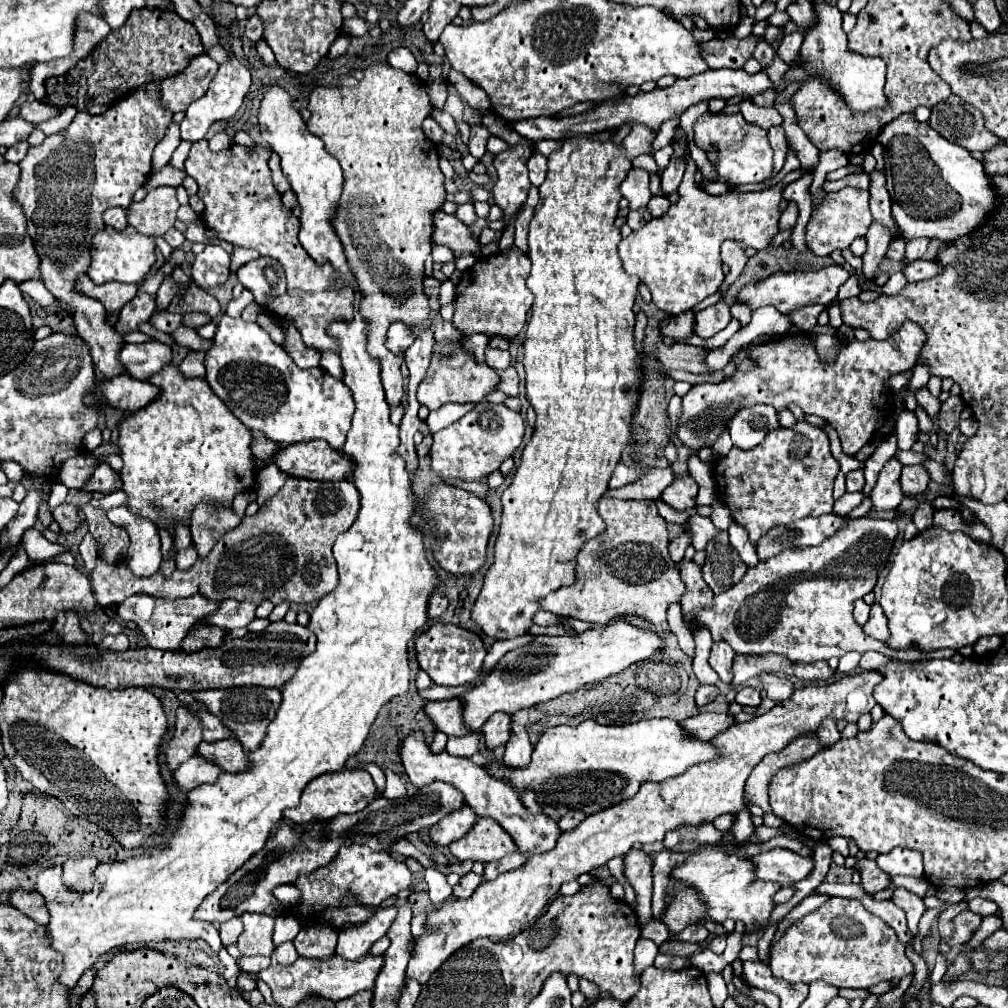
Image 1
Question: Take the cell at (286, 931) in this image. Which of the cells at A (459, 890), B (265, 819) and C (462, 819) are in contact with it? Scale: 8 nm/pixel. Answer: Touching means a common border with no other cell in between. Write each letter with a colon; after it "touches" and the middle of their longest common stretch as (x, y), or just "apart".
A: apart
B: apart
C: apart

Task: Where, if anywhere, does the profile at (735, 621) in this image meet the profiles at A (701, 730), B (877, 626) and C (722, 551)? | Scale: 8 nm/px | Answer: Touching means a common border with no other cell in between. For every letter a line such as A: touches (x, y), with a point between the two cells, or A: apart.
A: apart
B: touches (871, 636)
C: touches (734, 585)

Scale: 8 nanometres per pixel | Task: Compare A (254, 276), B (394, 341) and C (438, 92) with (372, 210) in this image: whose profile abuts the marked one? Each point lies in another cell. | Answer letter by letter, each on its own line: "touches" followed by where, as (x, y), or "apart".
A: apart
B: touches (388, 331)
C: touches (429, 96)

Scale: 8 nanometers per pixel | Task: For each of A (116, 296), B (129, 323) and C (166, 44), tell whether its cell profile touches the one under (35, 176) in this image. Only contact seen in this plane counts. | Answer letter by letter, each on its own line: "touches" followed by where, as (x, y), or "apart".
A: touches (88, 295)
B: touches (116, 331)
C: touches (117, 101)

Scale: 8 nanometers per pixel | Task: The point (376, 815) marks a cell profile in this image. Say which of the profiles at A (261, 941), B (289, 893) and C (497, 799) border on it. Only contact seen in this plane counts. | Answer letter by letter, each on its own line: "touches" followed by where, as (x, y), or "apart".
A: touches (255, 912)
B: touches (279, 886)
C: touches (445, 782)

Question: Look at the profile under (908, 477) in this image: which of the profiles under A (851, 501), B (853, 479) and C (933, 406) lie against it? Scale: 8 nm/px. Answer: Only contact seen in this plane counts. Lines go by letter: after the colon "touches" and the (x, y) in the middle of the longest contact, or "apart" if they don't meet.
A: apart
B: apart
C: apart

